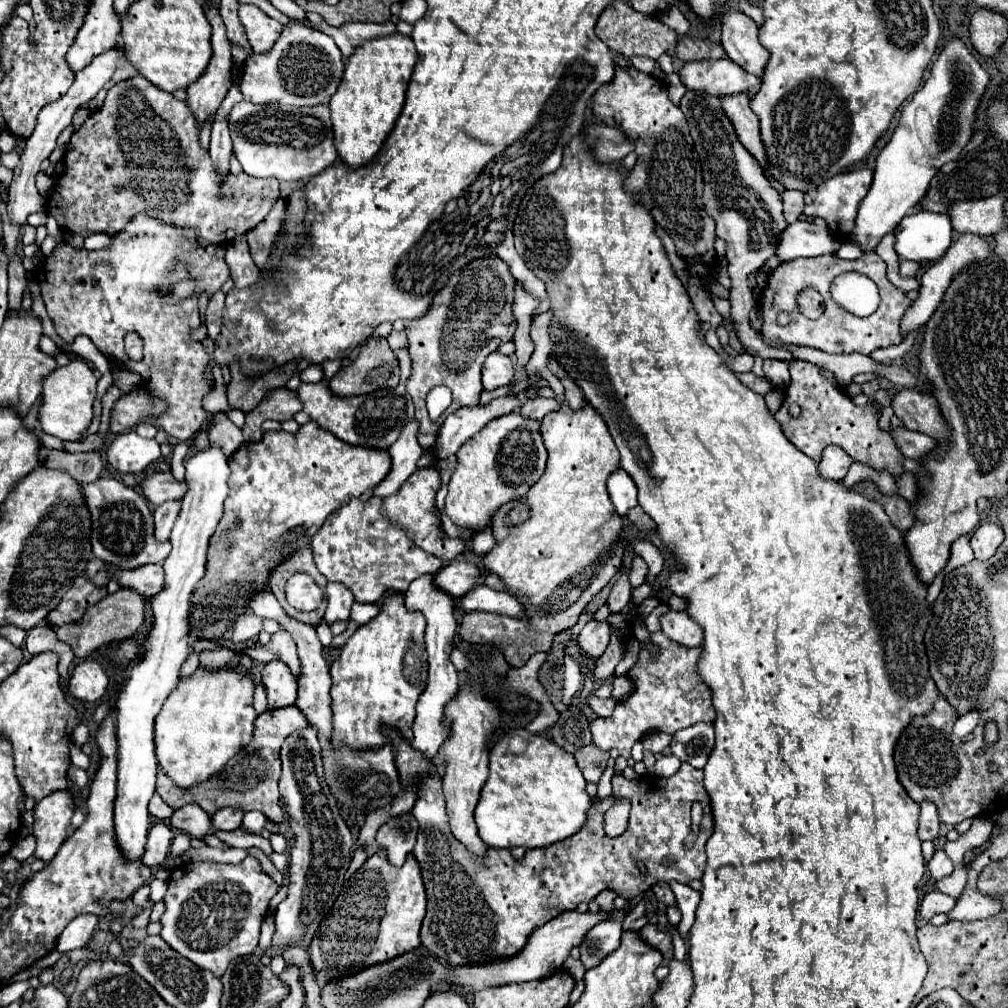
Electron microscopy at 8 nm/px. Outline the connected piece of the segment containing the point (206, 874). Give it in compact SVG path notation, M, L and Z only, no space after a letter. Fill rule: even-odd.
M246 857L238 865L206 861L182 863L168 877L160 937L182 957L222 977L234 957L254 953L258 947L260 925L276 891L278 885L264 875L260 861L254 857Z

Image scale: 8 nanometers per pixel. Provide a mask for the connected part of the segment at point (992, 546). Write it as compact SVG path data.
M982 523L974 531L974 535L970 539L970 545L972 545L974 553L976 553L976 559L978 561L986 561L986 559L990 559L996 553L996 549L998 549L998 545L1002 541L1004 541L1004 531L1002 531L1000 525Z

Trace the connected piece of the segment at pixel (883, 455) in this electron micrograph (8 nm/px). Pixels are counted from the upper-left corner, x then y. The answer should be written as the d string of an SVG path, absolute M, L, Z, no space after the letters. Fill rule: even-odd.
M792 359L792 361L788 361L788 369L790 369L792 381L786 389L786 399L774 417L780 423L782 433L788 437L788 441L796 449L800 449L810 459L818 461L824 447L838 445L850 457L854 457L854 461L868 465L876 471L890 471L892 477L900 477L906 471L902 465L904 455L896 447L892 433L880 429L880 425L878 425L882 407L876 401L870 401L864 407L854 405L848 397L844 397L840 393L840 389L836 385L828 383L820 375L820 367L814 363L808 363L802 359ZM792 403L798 403L802 409L802 413L798 417L792 417L788 413L788 407Z

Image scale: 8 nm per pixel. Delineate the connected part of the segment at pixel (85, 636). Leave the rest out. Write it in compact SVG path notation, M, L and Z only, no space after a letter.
M120 589L114 595L106 595L102 601L92 605L80 621L54 627L54 633L58 635L60 641L70 645L76 657L84 659L104 643L130 637L142 625L142 621L144 621L144 597L138 595L134 589Z

